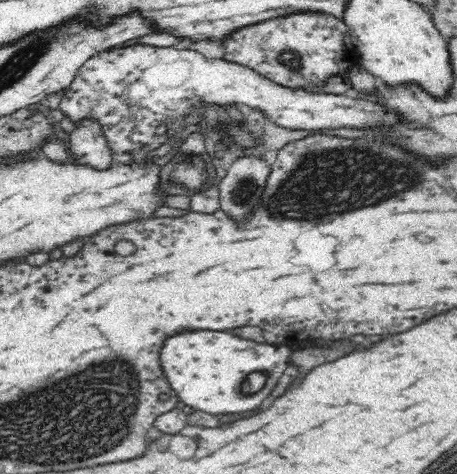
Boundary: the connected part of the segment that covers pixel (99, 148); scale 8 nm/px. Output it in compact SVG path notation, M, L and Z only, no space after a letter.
M84 117L76 121L67 138L70 152L80 162L88 162L94 168L106 168L112 162L112 150L98 119Z

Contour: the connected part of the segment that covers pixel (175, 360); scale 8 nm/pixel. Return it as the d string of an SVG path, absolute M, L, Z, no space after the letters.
M184 330L172 334L162 344L160 368L178 400L192 410L202 410L208 414L246 412L258 408L268 396L288 364L288 354L290 348L286 346L276 348L268 344L256 344L228 332Z

